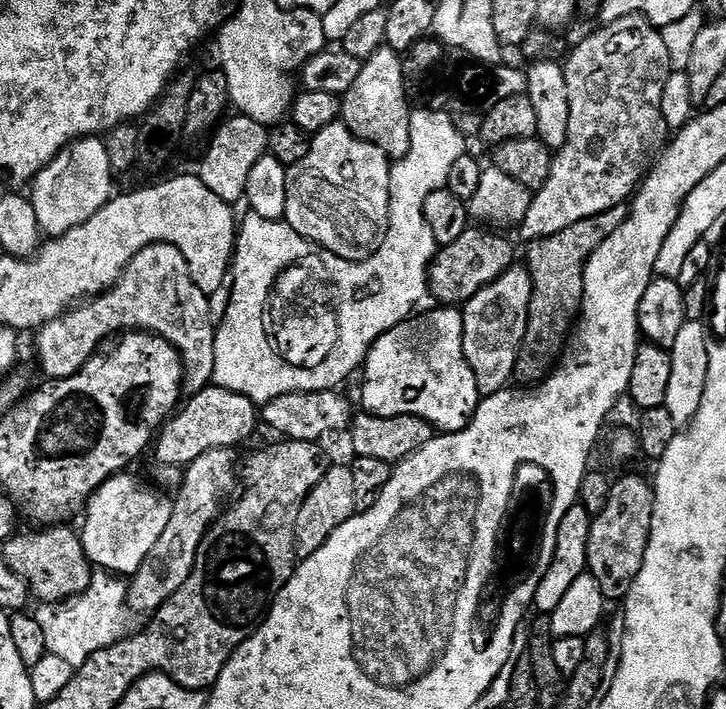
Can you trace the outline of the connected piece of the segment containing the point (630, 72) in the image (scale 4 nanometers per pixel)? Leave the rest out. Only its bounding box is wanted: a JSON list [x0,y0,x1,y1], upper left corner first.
[518,14,674,242]

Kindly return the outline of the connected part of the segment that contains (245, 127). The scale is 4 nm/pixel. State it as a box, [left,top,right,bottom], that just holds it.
[198,115,269,205]

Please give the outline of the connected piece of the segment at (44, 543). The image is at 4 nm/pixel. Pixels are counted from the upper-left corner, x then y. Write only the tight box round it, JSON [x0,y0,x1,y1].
[2,526,94,602]

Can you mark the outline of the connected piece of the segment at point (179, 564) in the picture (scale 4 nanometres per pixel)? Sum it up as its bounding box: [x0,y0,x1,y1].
[128,448,236,613]

